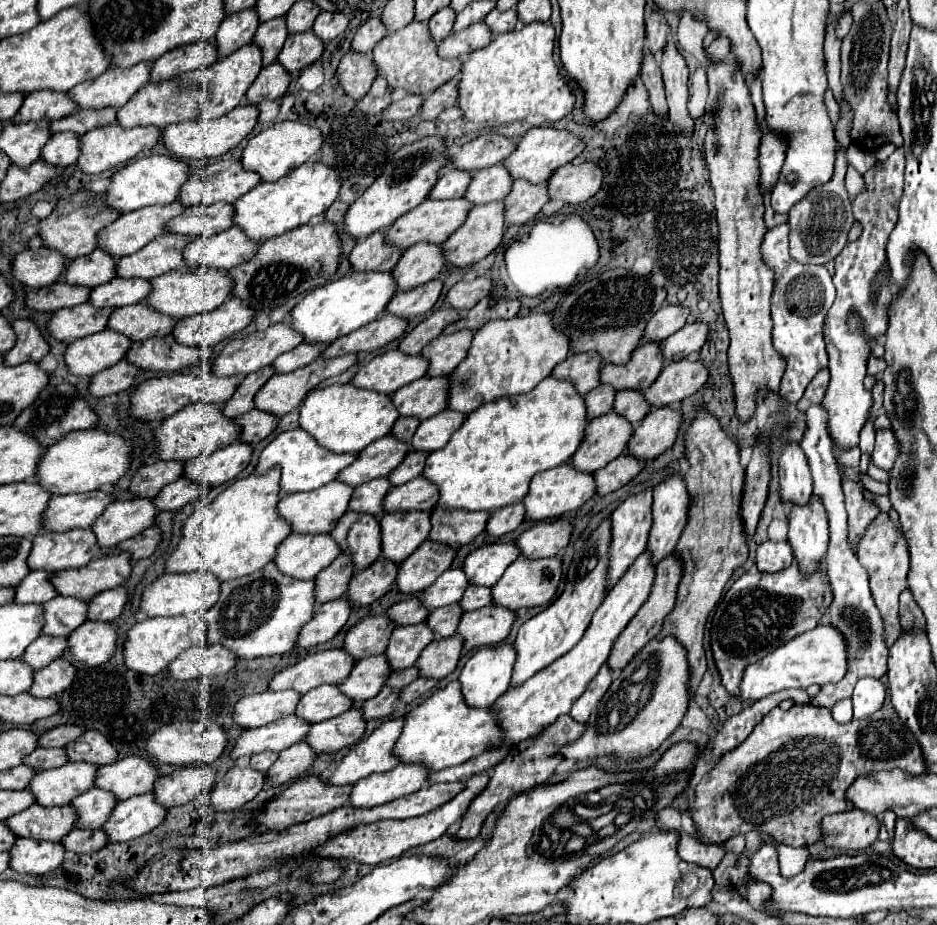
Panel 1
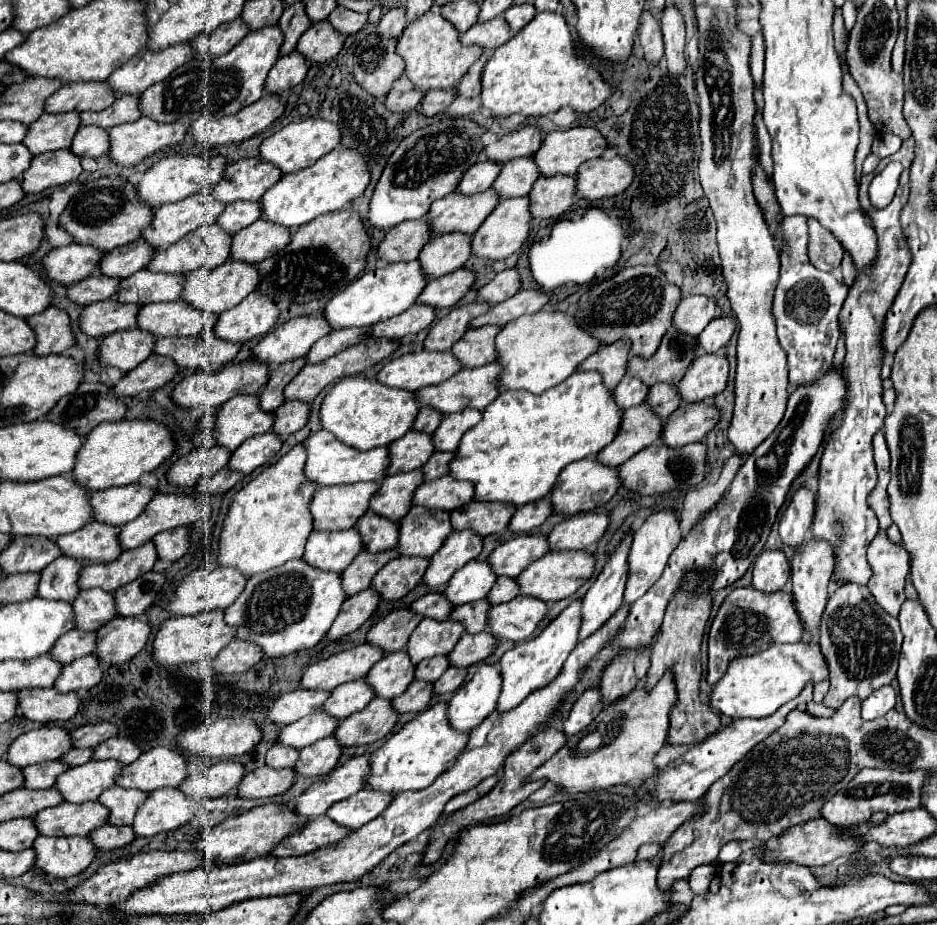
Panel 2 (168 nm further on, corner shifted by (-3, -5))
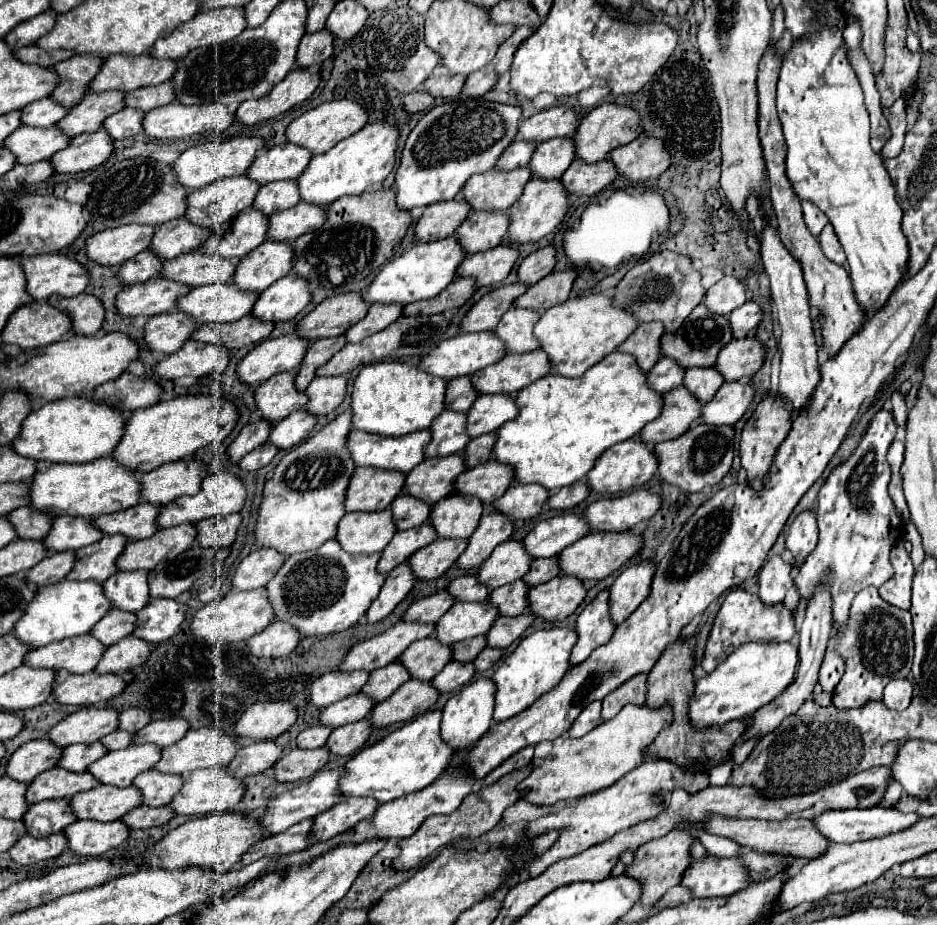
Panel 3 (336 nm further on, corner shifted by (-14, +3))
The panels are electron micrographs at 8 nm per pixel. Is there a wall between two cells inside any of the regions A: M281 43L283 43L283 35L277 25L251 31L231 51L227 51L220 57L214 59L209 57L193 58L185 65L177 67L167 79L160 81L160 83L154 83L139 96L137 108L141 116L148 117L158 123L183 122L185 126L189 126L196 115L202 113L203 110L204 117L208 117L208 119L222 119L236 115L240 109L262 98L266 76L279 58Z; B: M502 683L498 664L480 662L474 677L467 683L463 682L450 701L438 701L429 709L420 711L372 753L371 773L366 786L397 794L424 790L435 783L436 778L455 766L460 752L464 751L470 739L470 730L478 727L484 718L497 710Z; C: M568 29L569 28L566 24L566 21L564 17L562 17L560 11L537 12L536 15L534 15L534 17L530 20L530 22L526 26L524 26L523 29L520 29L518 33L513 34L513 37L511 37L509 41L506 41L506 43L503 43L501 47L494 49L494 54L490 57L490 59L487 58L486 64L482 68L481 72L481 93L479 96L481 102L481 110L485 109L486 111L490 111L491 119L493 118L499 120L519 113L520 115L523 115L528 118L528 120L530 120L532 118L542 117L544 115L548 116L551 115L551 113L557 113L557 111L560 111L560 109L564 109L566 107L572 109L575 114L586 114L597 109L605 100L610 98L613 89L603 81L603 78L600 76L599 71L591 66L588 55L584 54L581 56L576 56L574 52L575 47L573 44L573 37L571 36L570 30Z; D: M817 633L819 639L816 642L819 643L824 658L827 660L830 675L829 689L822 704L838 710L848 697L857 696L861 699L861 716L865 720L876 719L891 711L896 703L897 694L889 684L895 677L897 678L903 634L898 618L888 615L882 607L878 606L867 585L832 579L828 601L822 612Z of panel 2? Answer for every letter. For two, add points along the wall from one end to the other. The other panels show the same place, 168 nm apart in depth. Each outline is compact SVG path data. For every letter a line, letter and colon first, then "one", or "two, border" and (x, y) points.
A: one
B: two, border (447, 702), (447, 720), (455, 728), (469, 731)
C: one
D: two, border (888, 684), (876, 688), (866, 698), (861, 700)

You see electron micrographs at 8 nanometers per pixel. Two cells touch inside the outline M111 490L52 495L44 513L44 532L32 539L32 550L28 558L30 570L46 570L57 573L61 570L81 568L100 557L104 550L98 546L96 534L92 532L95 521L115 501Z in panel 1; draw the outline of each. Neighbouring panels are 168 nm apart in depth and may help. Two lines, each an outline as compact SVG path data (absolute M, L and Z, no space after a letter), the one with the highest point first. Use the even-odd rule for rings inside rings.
M111 490L52 495L44 513L44 531L92 529L95 521L115 501Z
M73 529L64 532L44 531L32 539L28 558L30 570L61 570L81 568L100 557L104 550L98 546L92 529Z

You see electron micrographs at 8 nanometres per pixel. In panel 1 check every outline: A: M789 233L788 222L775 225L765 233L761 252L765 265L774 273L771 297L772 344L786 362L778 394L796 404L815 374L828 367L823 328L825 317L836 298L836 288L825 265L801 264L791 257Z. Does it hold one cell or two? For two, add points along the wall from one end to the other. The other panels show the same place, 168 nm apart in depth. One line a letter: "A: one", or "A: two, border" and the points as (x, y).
A: one

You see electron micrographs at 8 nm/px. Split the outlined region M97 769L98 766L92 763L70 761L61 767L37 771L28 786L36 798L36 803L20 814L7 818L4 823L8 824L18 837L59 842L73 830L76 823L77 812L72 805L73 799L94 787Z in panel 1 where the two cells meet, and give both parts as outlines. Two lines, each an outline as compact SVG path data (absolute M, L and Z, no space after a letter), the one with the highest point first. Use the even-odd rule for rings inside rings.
M70 761L61 767L37 771L28 788L38 805L72 805L76 796L94 787L97 769L92 763Z
M35 803L4 823L18 837L59 842L73 830L76 818L73 805L46 807Z

